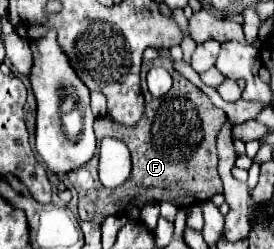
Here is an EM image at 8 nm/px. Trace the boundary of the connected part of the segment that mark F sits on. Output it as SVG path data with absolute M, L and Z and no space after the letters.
M160 48L158 54L160 56L154 62L144 64L144 70L150 66L164 66L174 78L174 86L170 88L170 92L154 98L144 84L146 110L136 126L116 124L108 116L94 122L94 132L98 140L112 136L128 146L132 154L130 184L134 188L118 188L116 194L116 190L104 188L96 180L90 196L80 196L80 220L94 220L96 224L102 224L106 216L122 214L130 208L142 208L146 202L172 202L176 206L194 206L222 192L222 180L218 176L216 136L226 122L226 112L216 108L198 86L194 86L178 70L174 70L168 48Z

